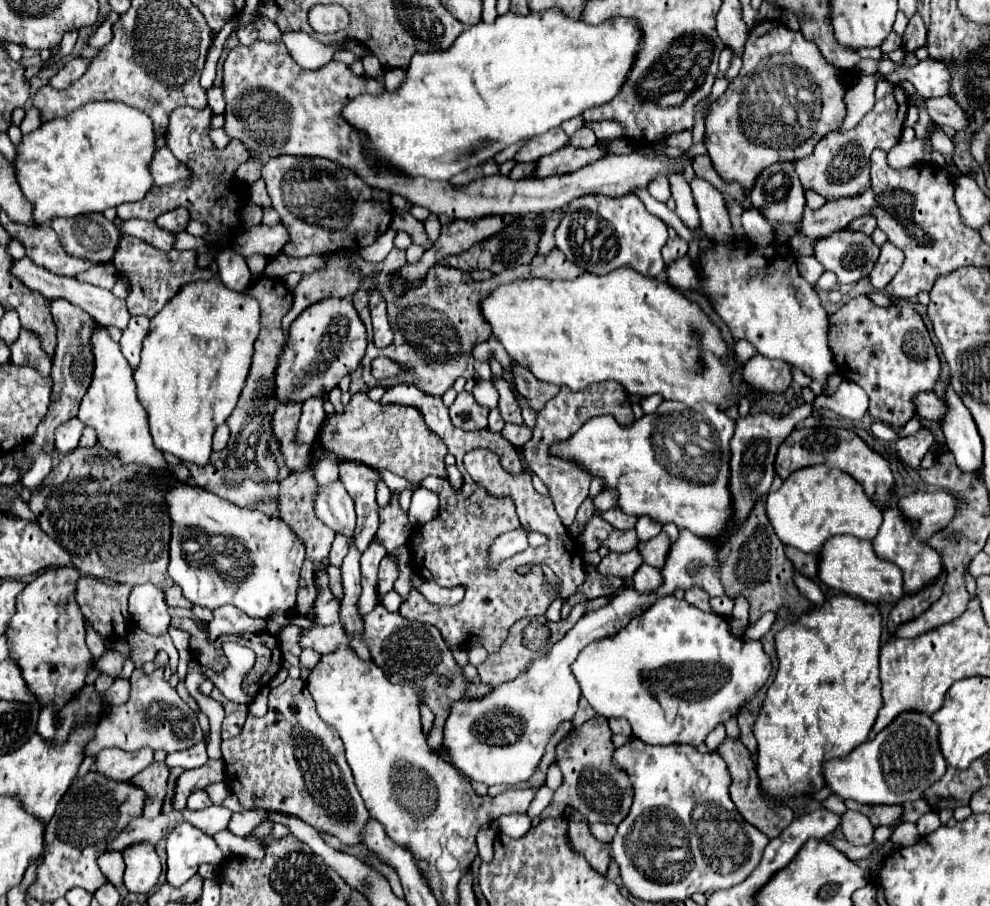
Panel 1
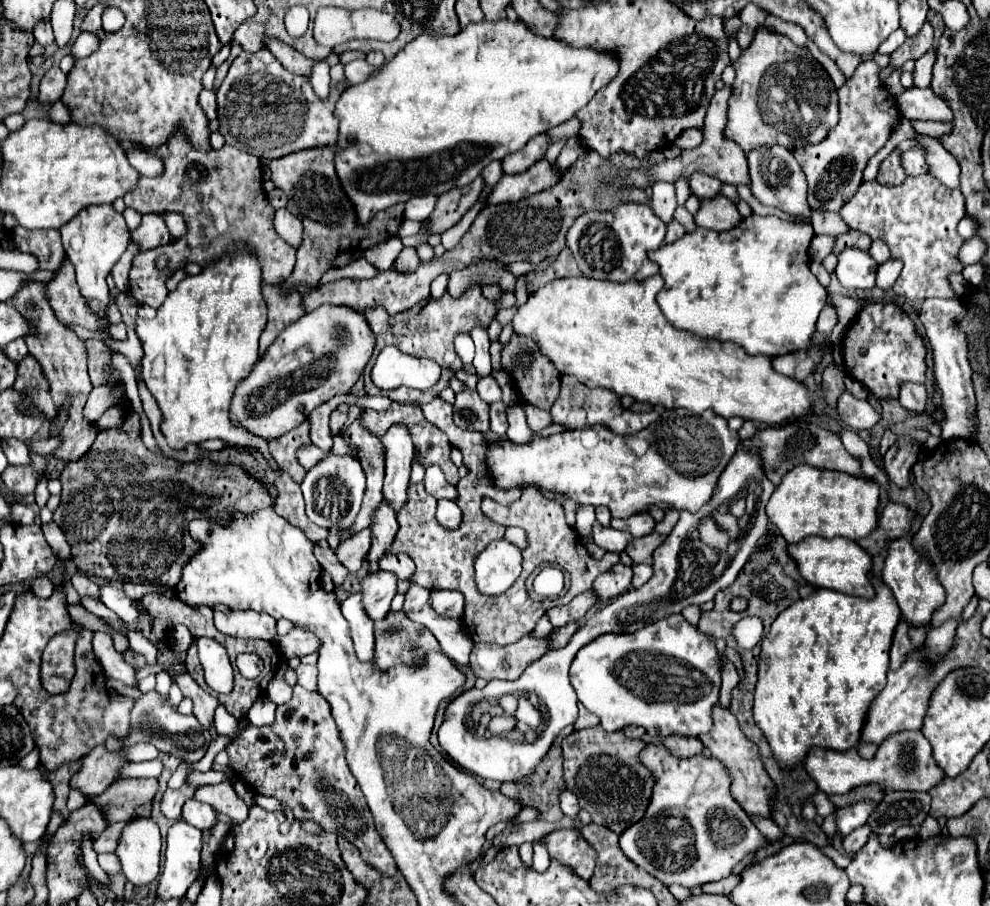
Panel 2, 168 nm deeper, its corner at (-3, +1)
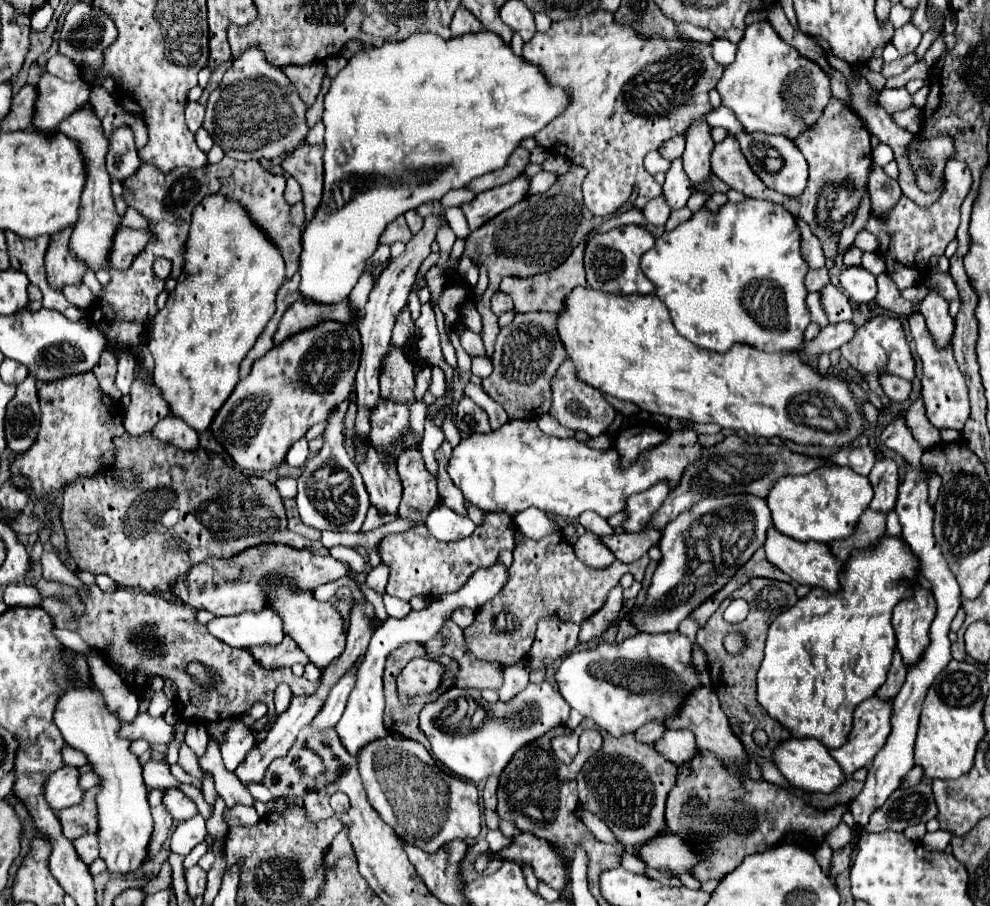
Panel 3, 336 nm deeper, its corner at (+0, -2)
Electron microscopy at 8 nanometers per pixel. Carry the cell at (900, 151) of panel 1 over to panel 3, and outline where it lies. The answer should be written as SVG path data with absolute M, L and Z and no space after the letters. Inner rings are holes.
M873 164L869 172L869 194L871 194L871 210L875 214L887 212L901 198L901 188L897 180L889 178L881 166Z

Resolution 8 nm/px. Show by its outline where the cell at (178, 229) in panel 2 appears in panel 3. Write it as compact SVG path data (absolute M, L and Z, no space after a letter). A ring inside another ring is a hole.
M129 208L125 212L125 216L121 218L121 224L123 226L131 226L131 228L137 228L137 230L147 230L149 224L147 224L147 218L143 218L143 214L139 214L137 210Z

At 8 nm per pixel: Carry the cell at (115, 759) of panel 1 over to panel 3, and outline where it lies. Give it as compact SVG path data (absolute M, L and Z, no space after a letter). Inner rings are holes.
M73 766L59 768L45 784L45 798L53 810L63 810L83 800L83 788L79 784L79 770Z

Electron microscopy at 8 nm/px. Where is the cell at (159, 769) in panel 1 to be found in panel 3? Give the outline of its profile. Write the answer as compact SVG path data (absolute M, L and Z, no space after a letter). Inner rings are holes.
M99 786L89 788L79 804L57 812L63 826L63 834L69 840L77 840L79 836L85 834L97 834L97 804L95 804L97 792Z

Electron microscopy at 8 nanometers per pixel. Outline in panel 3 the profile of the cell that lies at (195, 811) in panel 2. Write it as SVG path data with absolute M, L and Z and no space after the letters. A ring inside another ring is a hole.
M175 788L167 790L167 794L163 798L163 804L171 812L171 816L177 818L177 820L189 820L189 818L199 814L195 802L191 798L187 798L181 790L175 790Z

